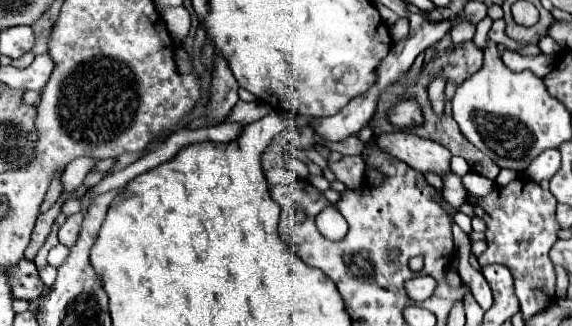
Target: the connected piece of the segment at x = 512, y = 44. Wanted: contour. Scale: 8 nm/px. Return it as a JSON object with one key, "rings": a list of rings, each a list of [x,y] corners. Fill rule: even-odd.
{"rings":[[[499,19],[499,21],[493,21],[493,27],[489,31],[489,39],[497,45],[503,45],[503,47],[509,47],[513,51],[521,51],[525,49],[527,45],[525,43],[519,43],[515,39],[511,39],[507,33],[505,33],[505,19]]]}

